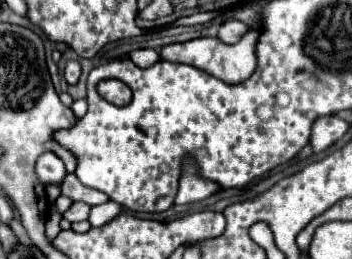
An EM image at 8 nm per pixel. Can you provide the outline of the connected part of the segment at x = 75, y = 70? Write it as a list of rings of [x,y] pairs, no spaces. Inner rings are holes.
[[[67,61],[65,65],[65,79],[69,85],[75,85],[79,81],[79,75],[81,75],[81,65],[77,61]]]

